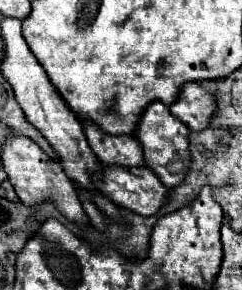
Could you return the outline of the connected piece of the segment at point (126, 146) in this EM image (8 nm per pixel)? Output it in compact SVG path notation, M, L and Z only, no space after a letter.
M83 122L83 128L91 150L103 164L123 164L125 168L145 166L143 148L133 136L109 136L93 122Z

